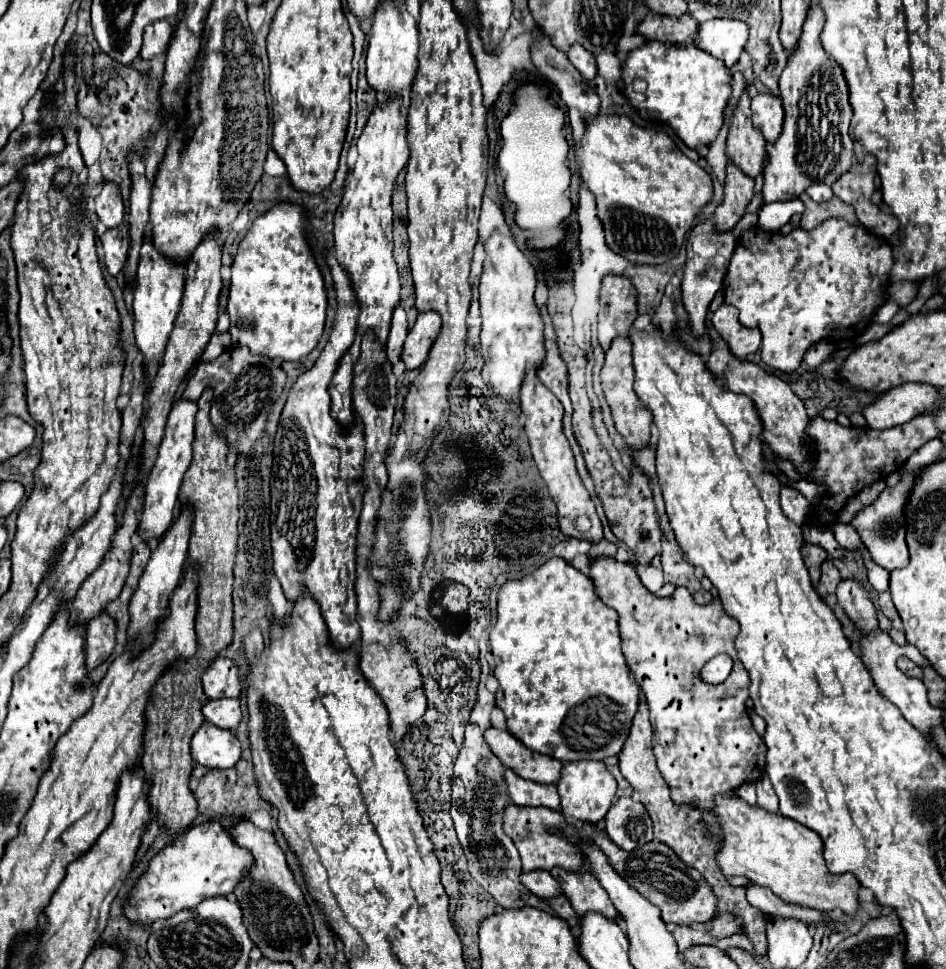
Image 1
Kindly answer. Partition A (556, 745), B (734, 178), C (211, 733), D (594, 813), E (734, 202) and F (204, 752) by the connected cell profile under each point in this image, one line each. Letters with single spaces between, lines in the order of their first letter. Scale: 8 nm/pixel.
A
B E
C F
D

